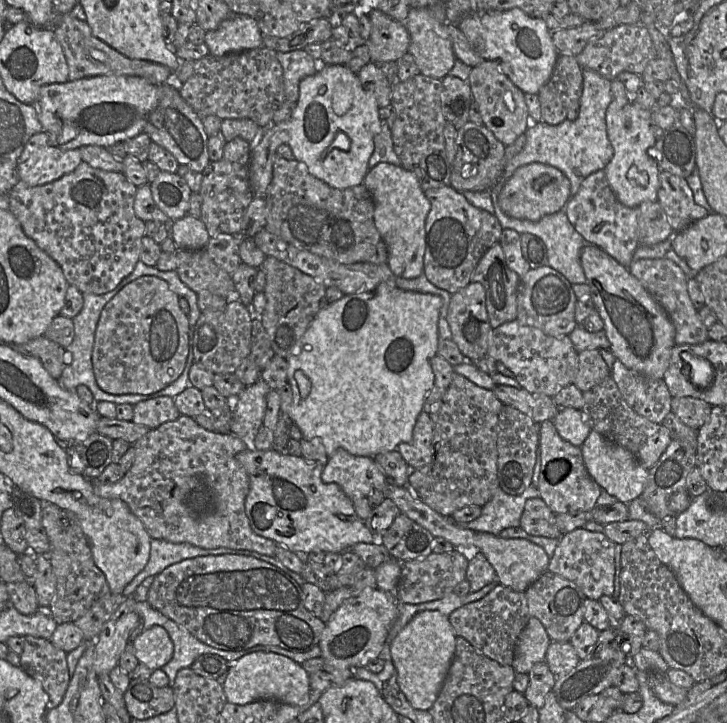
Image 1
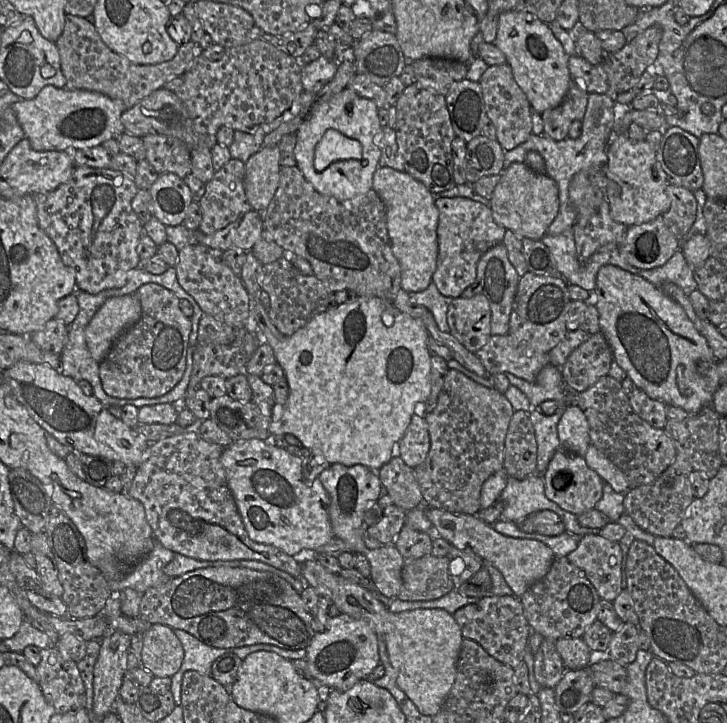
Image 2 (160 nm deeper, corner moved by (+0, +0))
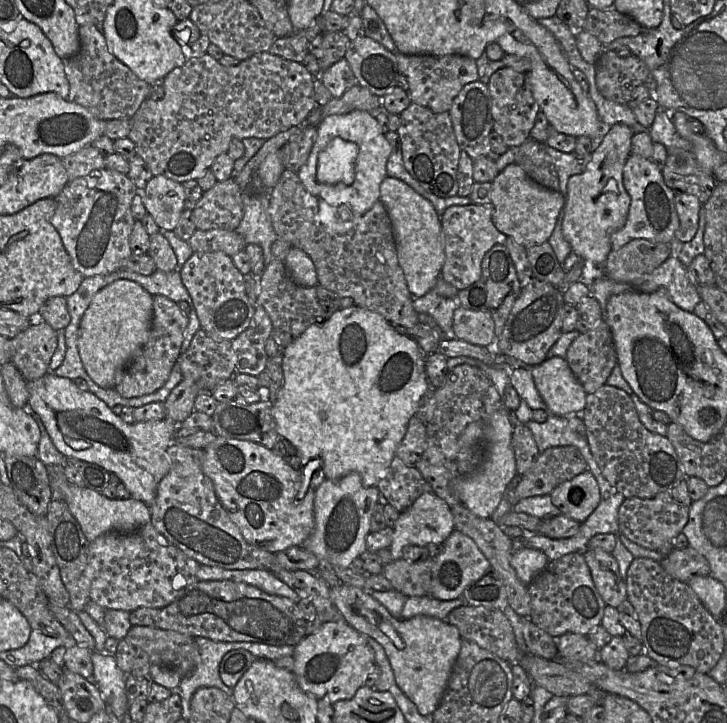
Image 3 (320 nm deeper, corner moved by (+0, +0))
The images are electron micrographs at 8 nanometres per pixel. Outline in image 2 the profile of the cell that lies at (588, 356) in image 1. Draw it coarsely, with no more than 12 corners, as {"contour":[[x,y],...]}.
{"contour":[[600,331],[568,356],[562,377],[581,393],[607,376],[614,357]]}

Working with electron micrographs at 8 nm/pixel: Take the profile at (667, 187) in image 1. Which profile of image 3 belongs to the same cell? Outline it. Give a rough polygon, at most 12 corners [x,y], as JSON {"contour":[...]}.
{"contour":[[676,192],[679,217],[675,241],[689,242],[698,230],[703,204],[696,196]]}

